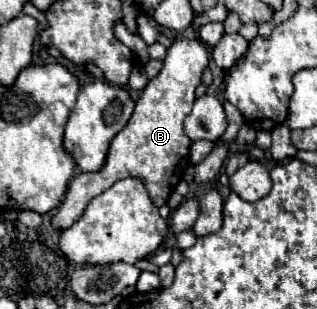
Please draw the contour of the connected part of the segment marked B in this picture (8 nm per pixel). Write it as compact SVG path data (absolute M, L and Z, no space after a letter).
M207 23L197 29L199 37L183 37L173 41L163 61L161 73L147 83L141 97L135 103L133 115L123 131L119 131L109 147L107 163L97 173L81 173L77 175L69 191L53 215L53 227L63 231L71 227L85 211L89 201L103 191L107 191L115 181L125 177L137 177L145 183L145 189L155 207L167 203L171 189L171 169L173 169L173 187L183 179L189 167L189 137L183 131L183 119L189 115L189 109L195 101L195 89L201 83L201 75L209 65L207 45L215 45L223 35L223 23Z

